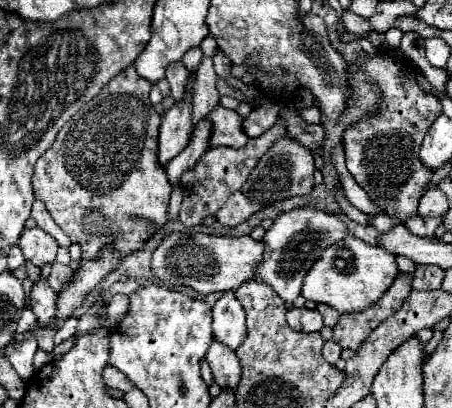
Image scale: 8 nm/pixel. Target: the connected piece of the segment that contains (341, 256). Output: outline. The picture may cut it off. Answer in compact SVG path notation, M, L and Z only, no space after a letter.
M348 235L338 245L328 247L322 259L314 263L304 279L302 295L304 299L326 303L338 313L358 313L372 307L388 291L392 281L398 277L398 271L400 269L396 265L396 255L388 253L382 247L366 245L358 237Z

